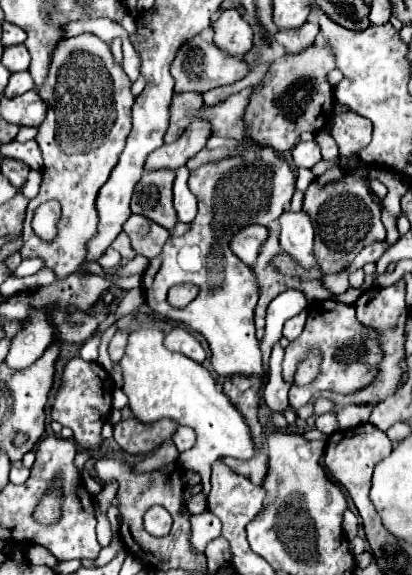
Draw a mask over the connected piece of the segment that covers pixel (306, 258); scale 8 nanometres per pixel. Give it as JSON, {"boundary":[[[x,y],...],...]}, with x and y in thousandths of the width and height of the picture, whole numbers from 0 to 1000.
{"boundary":[[[694,363],[680,374],[680,426],[743,468],[767,464],[767,454],[757,443],[762,402],[757,402],[757,388],[743,367]]]}

